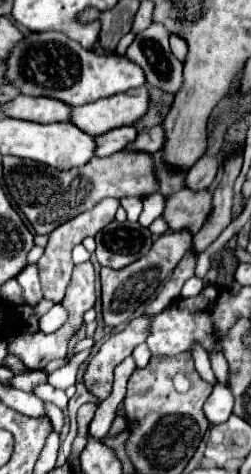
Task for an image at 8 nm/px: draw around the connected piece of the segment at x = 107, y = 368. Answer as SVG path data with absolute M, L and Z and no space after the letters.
M137 317L133 319L121 333L109 337L101 349L91 357L83 381L87 391L95 399L105 399L111 395L113 385L113 369L133 353L133 349L143 343L149 335L149 319L151 317Z

